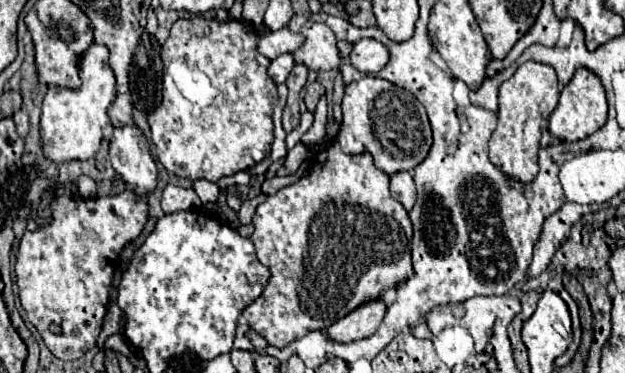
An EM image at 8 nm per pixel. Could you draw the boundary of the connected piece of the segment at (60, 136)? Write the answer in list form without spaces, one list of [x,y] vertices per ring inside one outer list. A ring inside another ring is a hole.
[[[93,44],[81,60],[79,78],[81,78],[79,88],[51,86],[43,100],[43,114],[39,128],[41,128],[43,152],[53,162],[87,160],[99,150],[103,124],[109,122],[107,108],[117,98],[117,80],[113,76],[113,70],[109,68],[109,48],[105,48],[103,44]]]

